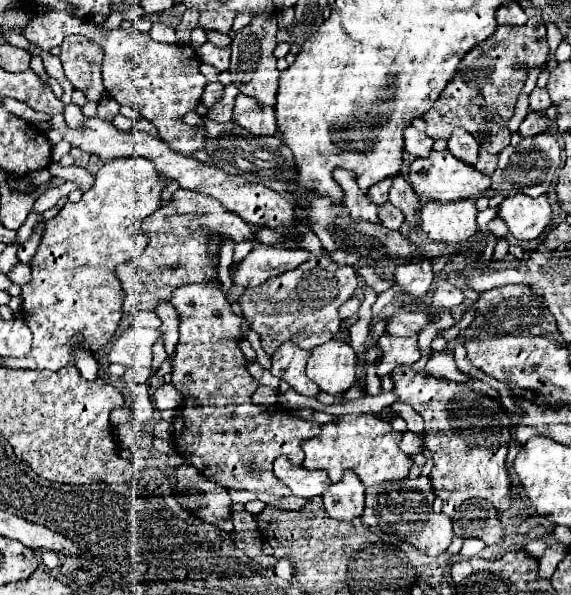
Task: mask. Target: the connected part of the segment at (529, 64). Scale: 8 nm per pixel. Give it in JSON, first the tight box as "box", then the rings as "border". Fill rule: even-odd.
{"box":[422,16,548,140],"border":[[[532,16],[524,26],[497,26],[488,40],[468,50],[454,78],[448,82],[440,98],[434,102],[432,110],[428,110],[422,116],[426,122],[426,134],[434,140],[448,140],[452,136],[452,130],[460,126],[474,136],[482,136],[484,130],[480,128],[480,122],[484,122],[486,118],[496,118],[496,122],[508,122],[514,112],[518,94],[528,78],[528,68],[544,66],[546,56],[548,40],[542,16]],[[516,62],[524,62],[526,68],[516,68]],[[430,118],[434,122],[430,122]]]}

